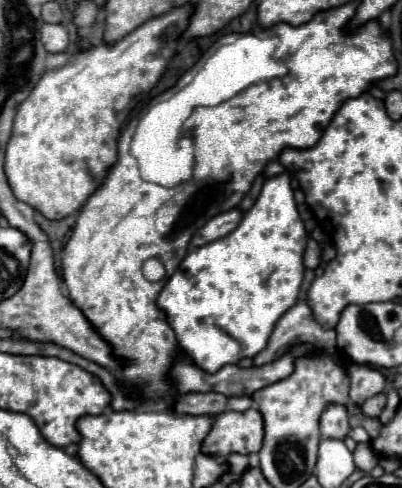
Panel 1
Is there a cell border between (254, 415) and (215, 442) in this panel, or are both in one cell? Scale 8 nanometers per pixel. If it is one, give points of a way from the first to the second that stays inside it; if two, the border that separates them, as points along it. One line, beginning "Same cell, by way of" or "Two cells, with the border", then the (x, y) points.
Same cell, by way of (224, 431)

